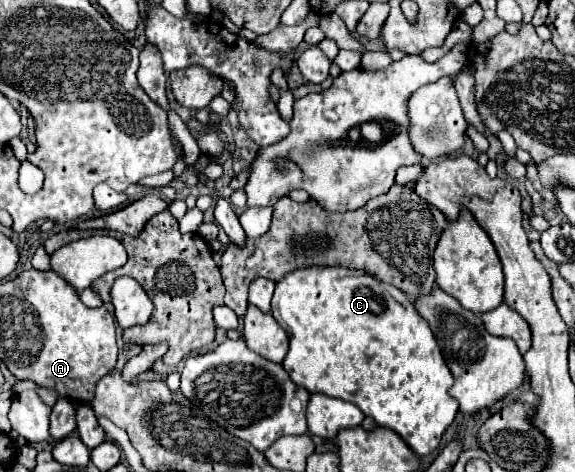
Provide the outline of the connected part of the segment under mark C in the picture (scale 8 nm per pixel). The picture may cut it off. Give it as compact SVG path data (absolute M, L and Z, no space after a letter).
M305 268L289 272L277 282L271 314L289 332L289 352L283 368L295 384L309 392L321 392L355 404L379 426L395 430L419 456L427 456L437 448L443 432L457 416L459 404L447 394L453 376L427 320L419 316L413 298L365 272L349 274L343 268Z

